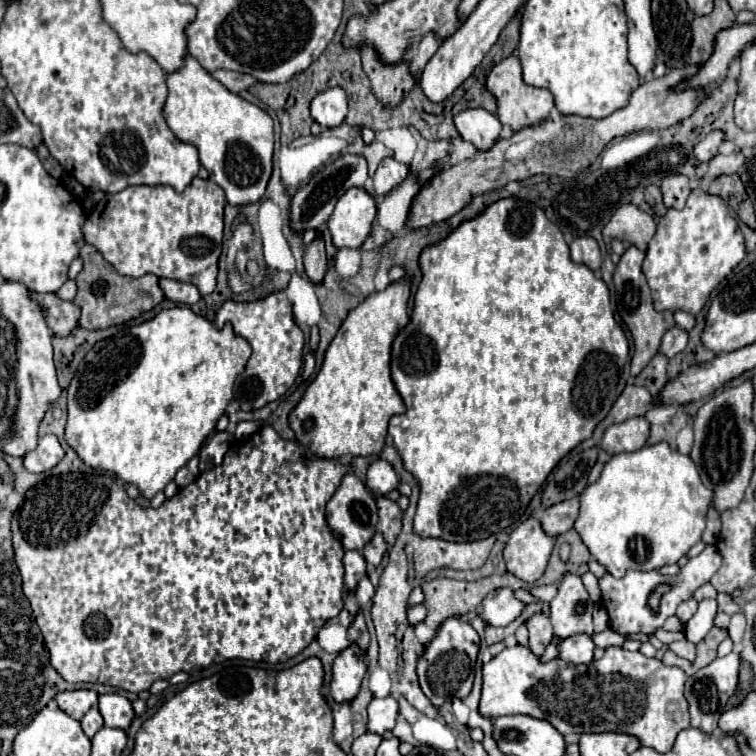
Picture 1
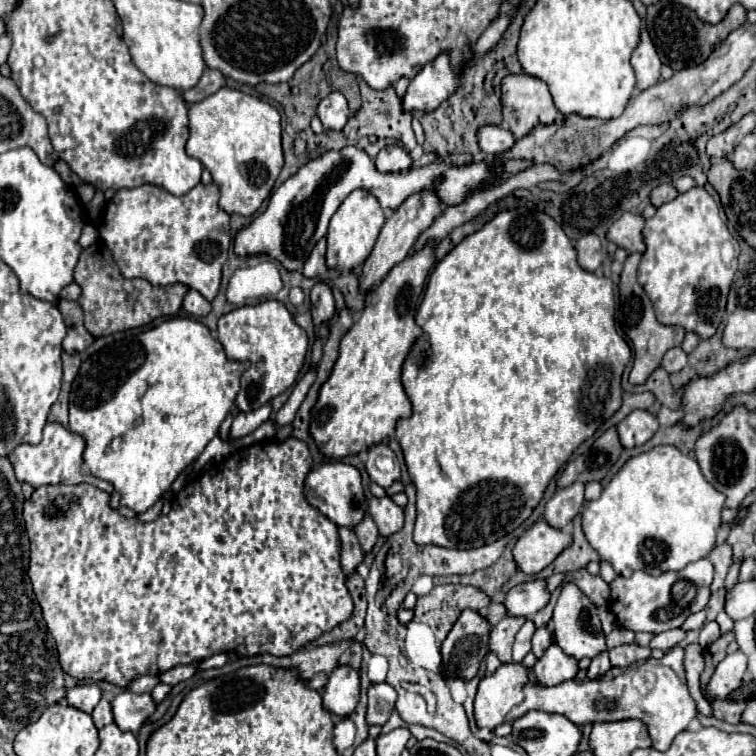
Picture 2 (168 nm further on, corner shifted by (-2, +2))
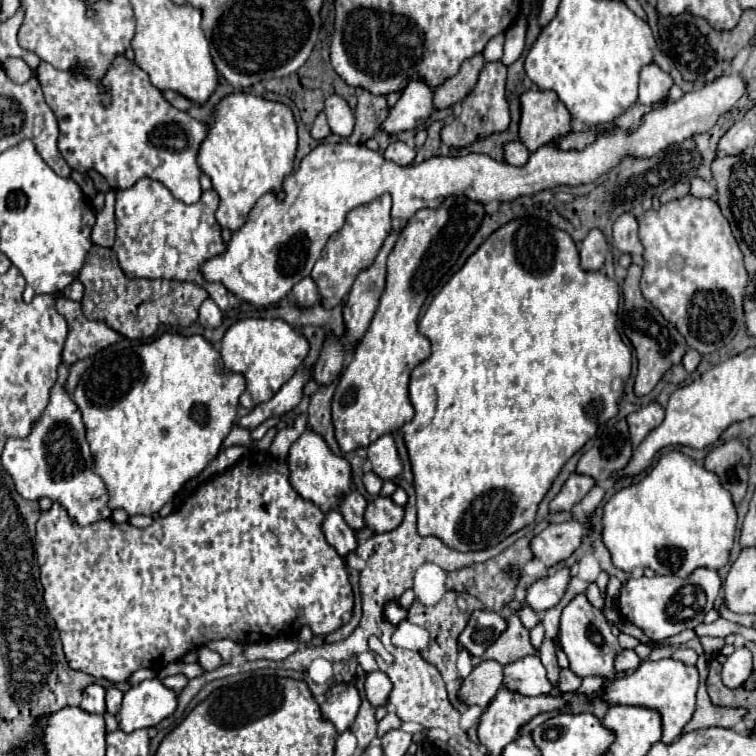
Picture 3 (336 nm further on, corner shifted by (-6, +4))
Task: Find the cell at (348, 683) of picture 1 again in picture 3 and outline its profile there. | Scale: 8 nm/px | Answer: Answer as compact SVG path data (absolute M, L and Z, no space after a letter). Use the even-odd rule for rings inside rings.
M341 683L333 685L327 695L325 703L321 705L321 715L325 721L333 723L337 733L343 733L351 727L355 721L355 715L359 711L359 691L353 683Z

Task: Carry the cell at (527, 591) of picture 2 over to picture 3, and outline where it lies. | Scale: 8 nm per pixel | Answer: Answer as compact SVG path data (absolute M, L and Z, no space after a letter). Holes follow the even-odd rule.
M563 567L563 569L559 569L557 573L549 575L549 577L545 577L545 579L535 581L535 583L527 589L527 597L525 597L527 605L529 605L535 613L547 611L547 609L555 607L555 605L561 601L561 597L565 595L567 585L569 585L569 579L571 579L569 567Z

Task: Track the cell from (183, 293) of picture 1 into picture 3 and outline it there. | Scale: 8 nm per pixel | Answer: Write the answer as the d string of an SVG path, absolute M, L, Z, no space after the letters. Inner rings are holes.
M205 299L201 309L199 309L199 323L205 327L205 329L215 329L219 327L223 321L223 313L221 309L215 305L213 299Z

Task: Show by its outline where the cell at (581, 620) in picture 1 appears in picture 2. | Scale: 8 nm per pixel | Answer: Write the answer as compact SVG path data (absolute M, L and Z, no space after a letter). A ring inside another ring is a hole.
M575 583L563 585L557 605L555 605L555 611L553 611L553 623L555 623L555 633L553 633L555 643L571 657L577 657L577 659L591 657L593 659L597 653L607 649L605 635L601 631L601 623L599 623L595 605Z

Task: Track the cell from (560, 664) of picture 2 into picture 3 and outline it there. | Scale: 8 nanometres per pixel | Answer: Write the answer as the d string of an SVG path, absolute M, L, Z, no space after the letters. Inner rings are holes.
M527 655L505 665L503 685L513 693L529 697L547 695L553 689L553 685L545 679L545 667L541 667L537 655Z

